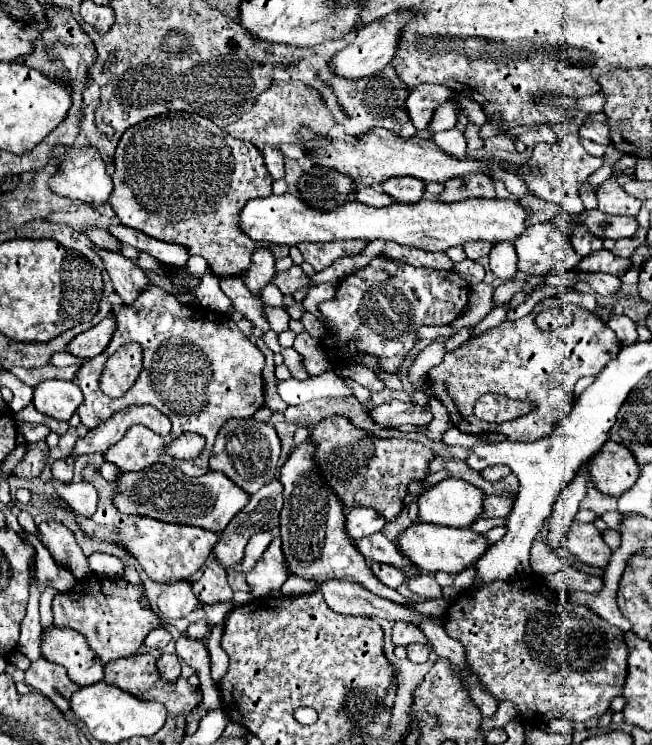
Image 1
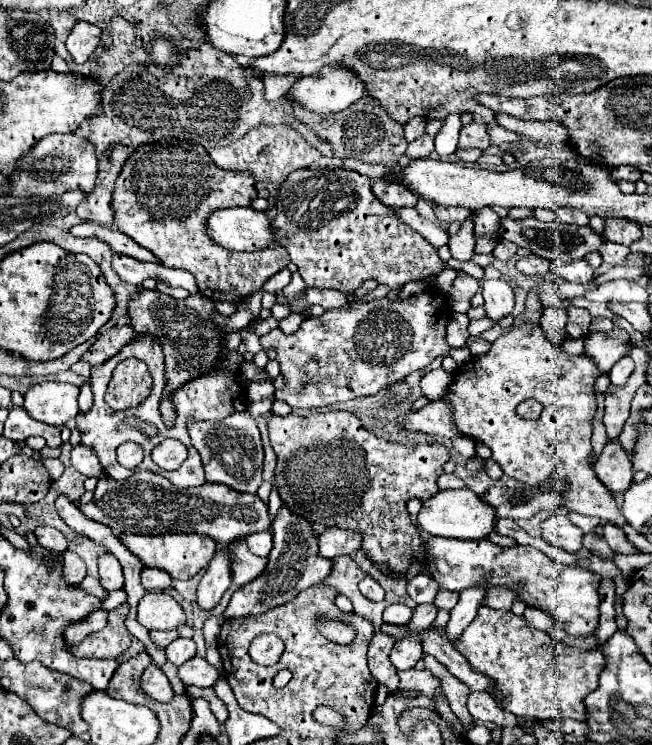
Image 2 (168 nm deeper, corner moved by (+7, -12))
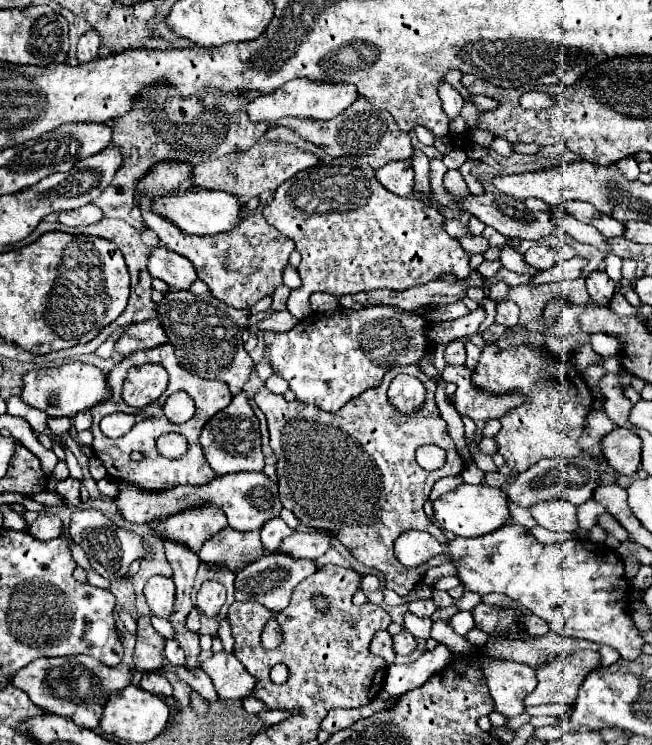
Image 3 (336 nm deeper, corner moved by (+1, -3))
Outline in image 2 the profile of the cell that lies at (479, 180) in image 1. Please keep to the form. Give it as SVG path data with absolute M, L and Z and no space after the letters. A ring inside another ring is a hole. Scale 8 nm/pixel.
M491 208L475 212L475 234L495 240L499 236L499 216Z

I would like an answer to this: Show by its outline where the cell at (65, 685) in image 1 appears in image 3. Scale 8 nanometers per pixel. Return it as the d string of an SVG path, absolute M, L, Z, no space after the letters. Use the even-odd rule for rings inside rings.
M87 655L57 659L39 657L19 669L15 677L11 677L11 683L21 691L27 691L27 695L37 707L43 707L45 711L55 715L63 715L75 721L79 727L97 729L103 705L107 703L109 695L121 691L131 683L131 669L123 663L119 663L117 667L105 667L103 663Z

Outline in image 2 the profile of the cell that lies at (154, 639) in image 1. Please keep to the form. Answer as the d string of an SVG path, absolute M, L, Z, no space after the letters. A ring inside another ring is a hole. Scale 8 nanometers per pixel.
M153 630L151 636L153 640L157 640L157 644L161 644L161 648L167 648L175 638L179 638L179 632L177 630L163 630L163 632Z

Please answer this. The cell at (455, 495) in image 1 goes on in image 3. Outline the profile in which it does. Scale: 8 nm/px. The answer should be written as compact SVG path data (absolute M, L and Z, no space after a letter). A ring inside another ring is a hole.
M461 483L457 489L435 499L433 511L435 511L435 523L443 531L451 531L459 537L479 537L479 535L491 533L499 529L503 523L507 523L509 519L507 495L501 489L493 489L485 483L479 483L479 485Z

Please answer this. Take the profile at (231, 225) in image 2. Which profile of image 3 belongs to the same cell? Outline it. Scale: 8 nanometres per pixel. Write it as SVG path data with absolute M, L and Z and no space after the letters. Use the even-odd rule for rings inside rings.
M207 189L161 197L153 205L155 213L163 215L189 235L217 235L233 231L241 223L243 209L245 207L239 207L239 199L235 199L235 195L227 195L225 191L207 191Z

